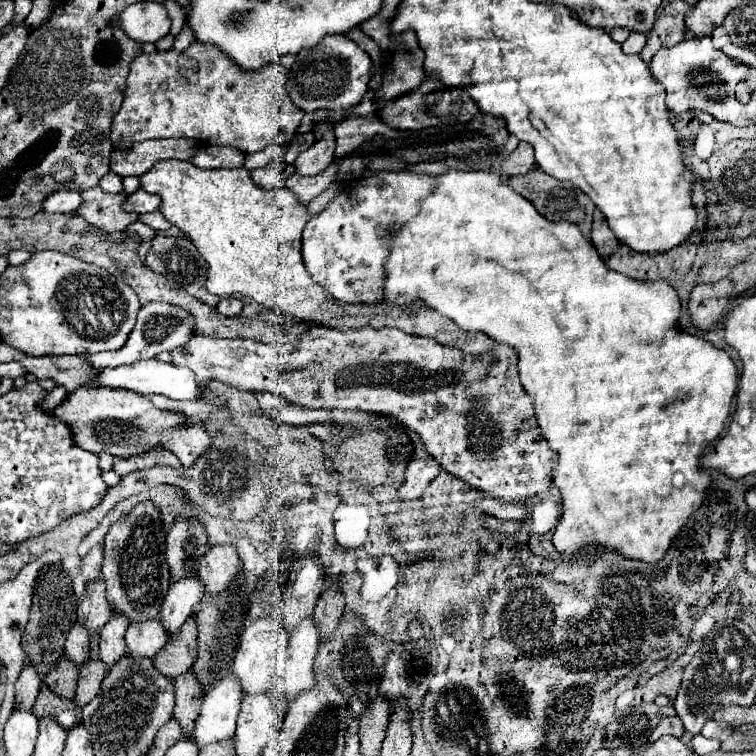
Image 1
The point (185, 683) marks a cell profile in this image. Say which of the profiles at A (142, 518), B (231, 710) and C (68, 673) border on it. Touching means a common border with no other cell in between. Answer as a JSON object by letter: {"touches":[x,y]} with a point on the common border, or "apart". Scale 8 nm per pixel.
{"A":"apart","B":{"touches":[197,714]},"C":"apart"}

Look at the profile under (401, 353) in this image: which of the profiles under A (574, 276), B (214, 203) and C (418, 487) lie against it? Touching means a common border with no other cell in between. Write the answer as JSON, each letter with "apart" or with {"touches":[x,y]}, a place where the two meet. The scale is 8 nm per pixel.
{"A":{"touches":[534,407]},"B":{"touches":[415,335]},"C":{"touches":[436,460]}}

